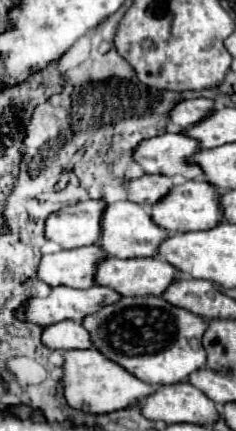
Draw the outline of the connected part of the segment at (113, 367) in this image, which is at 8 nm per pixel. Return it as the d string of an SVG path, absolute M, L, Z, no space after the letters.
M84 349L84 351L66 351L64 363L62 363L62 387L64 397L70 407L86 411L86 413L110 413L128 407L134 401L140 401L154 393L154 387L136 379L130 375L124 367L118 363L106 359L96 349Z

